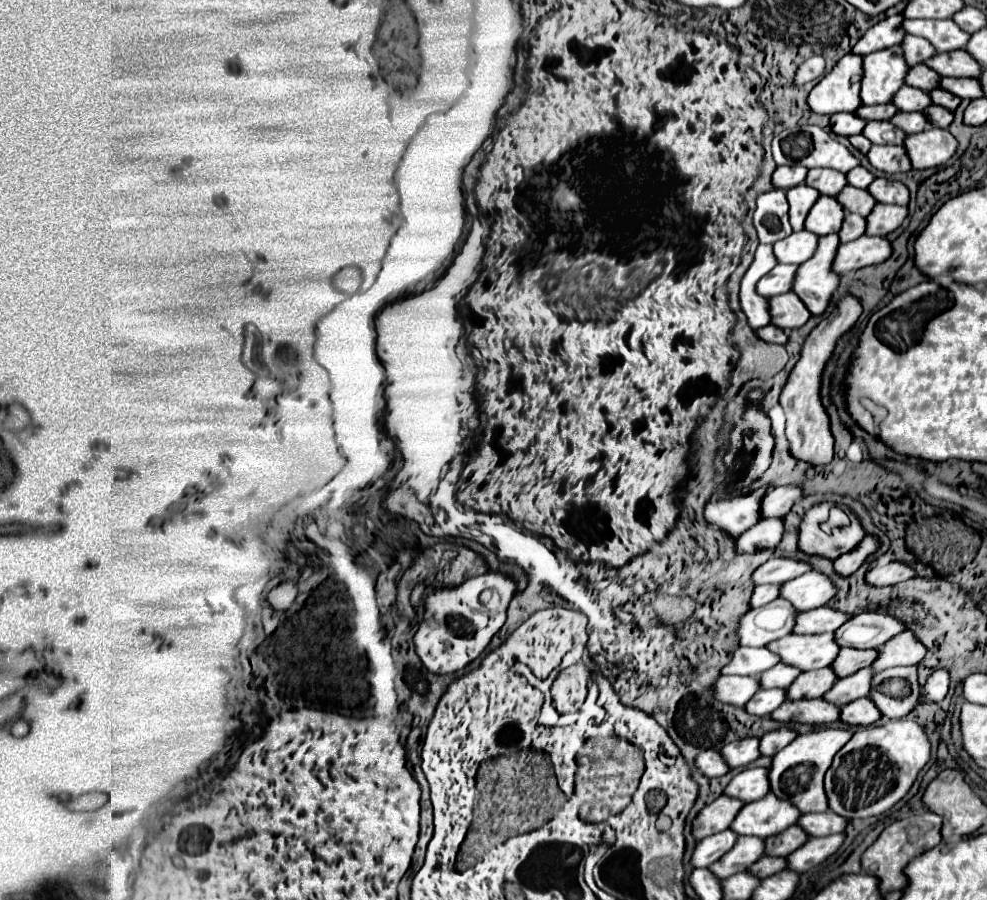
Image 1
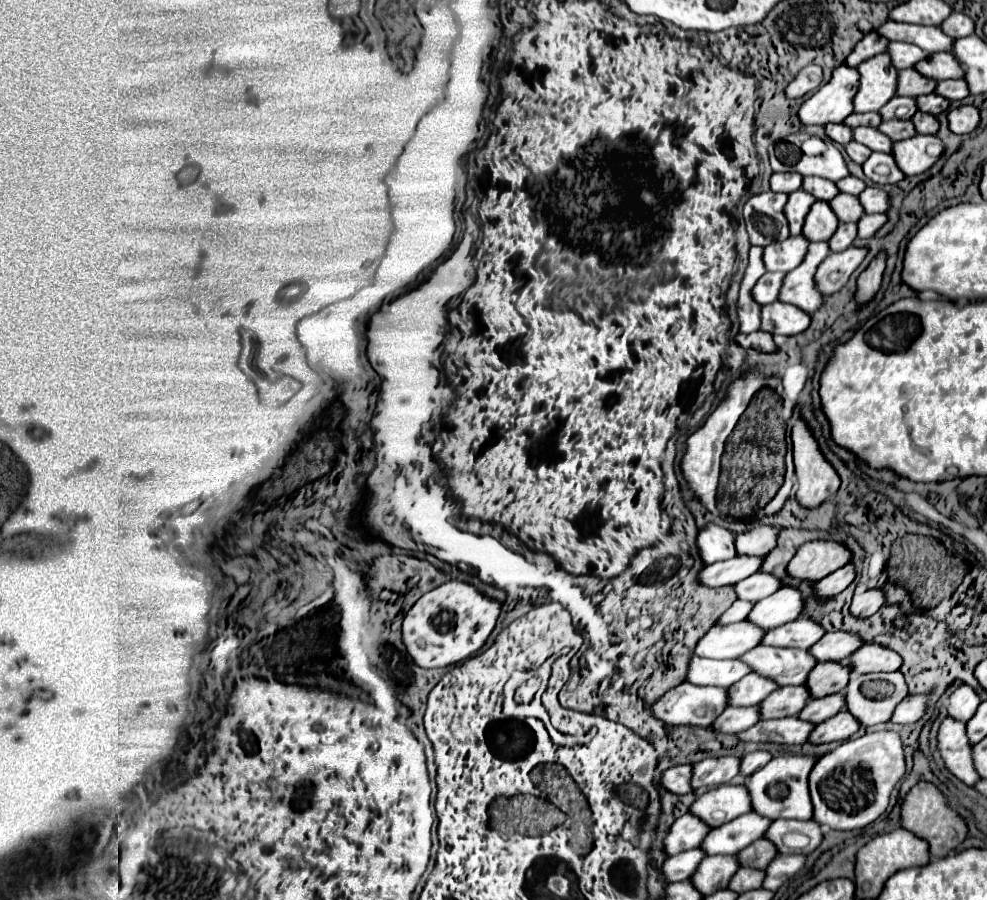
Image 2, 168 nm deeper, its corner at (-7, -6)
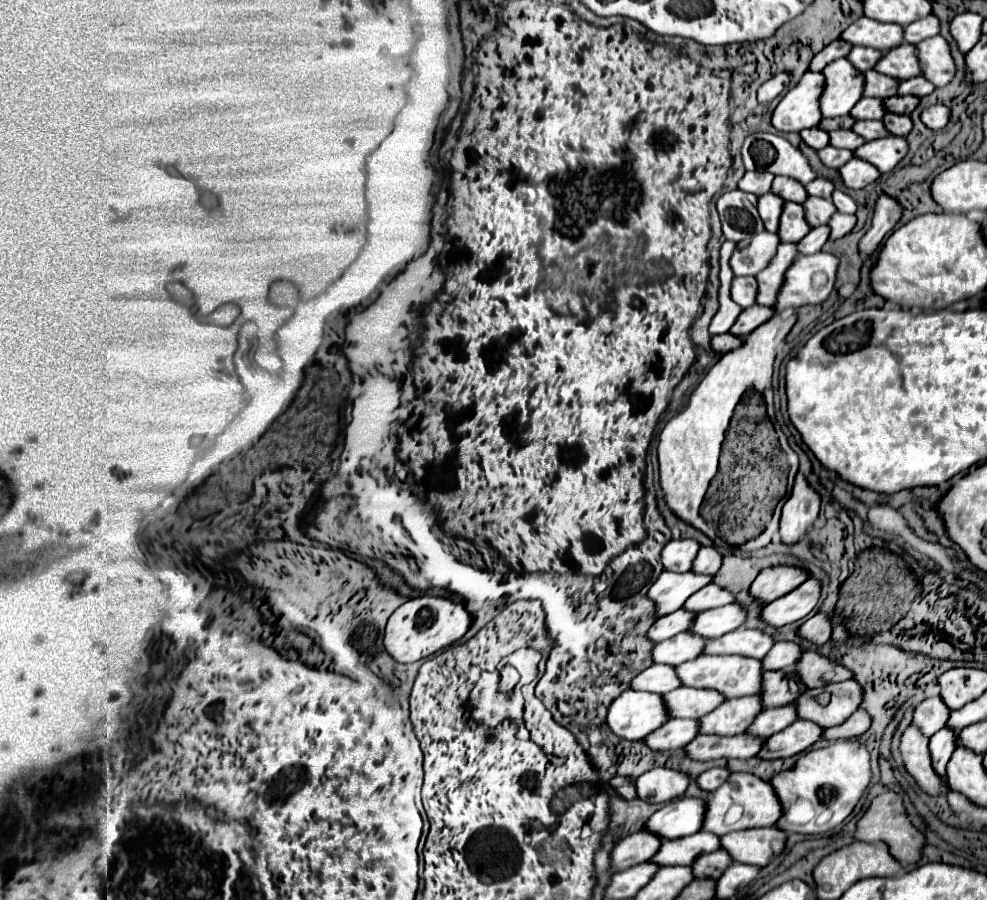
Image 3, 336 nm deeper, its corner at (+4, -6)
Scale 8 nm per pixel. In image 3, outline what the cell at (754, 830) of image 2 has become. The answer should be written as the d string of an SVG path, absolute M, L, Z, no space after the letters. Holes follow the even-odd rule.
M705 831L693 833L689 837L681 837L681 839L661 841L659 851L649 861L659 867L691 865L691 861L695 861L695 857L717 851L717 841L719 841L717 837L713 837L711 833L705 833Z

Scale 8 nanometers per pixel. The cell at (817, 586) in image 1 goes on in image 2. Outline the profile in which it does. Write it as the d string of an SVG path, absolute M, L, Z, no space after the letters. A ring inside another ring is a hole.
M782 587L770 597L758 601L750 611L748 619L764 629L776 629L784 623L790 623L802 615L806 601L796 587Z

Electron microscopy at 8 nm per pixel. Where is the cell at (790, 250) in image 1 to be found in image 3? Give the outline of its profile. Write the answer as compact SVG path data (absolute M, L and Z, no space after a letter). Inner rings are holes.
M757 233L755 237L747 237L739 241L729 265L735 275L757 275L769 261L773 259L773 249L777 249L779 241L773 233Z

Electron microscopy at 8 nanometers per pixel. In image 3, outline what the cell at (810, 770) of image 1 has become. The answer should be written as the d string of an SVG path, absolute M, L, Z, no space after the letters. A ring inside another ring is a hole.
M733 773L705 801L705 815L703 815L701 831L709 831L721 837L725 833L741 831L741 829L771 827L775 825L777 817L781 817L781 803L777 803L777 795L773 793L773 787L751 773Z

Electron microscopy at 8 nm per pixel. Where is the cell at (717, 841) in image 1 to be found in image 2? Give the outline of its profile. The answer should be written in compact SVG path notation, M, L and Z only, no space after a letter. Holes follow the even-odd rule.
M690 849L670 857L662 867L666 881L684 881L684 877L692 877L706 857L708 855L702 849Z

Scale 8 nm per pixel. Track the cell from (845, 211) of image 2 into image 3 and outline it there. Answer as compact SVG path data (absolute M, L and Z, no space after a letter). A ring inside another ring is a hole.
M807 197L803 201L803 209L805 209L805 219L807 219L809 227L825 225L829 221L829 217L835 213L833 203L829 199L821 199L821 197Z

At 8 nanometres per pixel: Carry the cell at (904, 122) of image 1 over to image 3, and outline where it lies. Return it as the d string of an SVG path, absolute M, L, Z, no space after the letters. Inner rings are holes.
M855 121L855 125L851 129L867 141L889 135L889 133L885 133L885 127L881 125L881 121Z

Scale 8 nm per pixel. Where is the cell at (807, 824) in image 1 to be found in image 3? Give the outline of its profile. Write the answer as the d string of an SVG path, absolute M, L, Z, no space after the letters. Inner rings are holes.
M777 827L745 829L721 837L721 849L729 853L733 863L765 867L785 849L785 831Z

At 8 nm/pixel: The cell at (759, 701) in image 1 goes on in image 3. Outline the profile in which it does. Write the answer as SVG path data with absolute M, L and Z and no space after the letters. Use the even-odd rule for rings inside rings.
M665 721L659 729L643 737L651 751L671 751L697 737L697 721Z

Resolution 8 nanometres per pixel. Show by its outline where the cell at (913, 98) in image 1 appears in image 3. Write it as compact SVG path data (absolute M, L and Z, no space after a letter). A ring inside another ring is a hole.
M859 99L849 115L855 119L881 119L885 109L881 109L881 99Z

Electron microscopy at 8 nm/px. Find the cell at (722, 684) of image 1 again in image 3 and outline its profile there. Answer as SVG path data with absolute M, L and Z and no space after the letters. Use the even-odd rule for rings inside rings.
M625 691L611 701L605 721L617 737L637 741L667 719L661 707L661 695Z

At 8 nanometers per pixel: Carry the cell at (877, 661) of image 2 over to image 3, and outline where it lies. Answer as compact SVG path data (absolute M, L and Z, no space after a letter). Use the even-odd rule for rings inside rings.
M807 651L803 653L793 669L801 683L807 689L815 689L815 687L825 687L829 683L839 683L839 681L847 681L849 679L849 671L841 665L837 665L835 661L831 661L829 657L823 657L815 651Z

